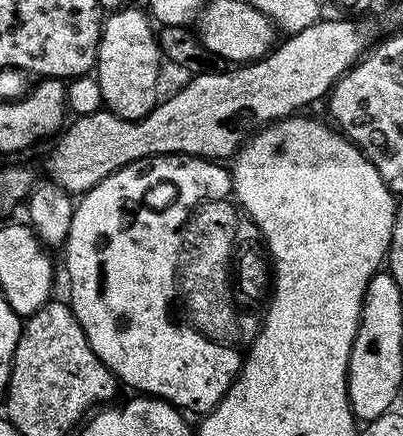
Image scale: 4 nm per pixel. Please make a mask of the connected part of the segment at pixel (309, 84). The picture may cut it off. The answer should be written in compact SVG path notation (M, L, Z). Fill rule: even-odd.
M352 18L321 19L307 29L290 34L286 43L278 42L263 59L216 73L194 75L188 80L190 83L186 87L179 88L170 99L162 98L142 119L125 120L106 109L90 115L76 116L74 123L70 122L56 136L57 144L45 163L49 170L48 178L67 192L84 193L103 181L103 177L140 159L150 159L152 155L197 155L201 159L214 161L232 160L258 129L276 123L278 119L296 116L300 107L305 107L316 99L324 100L337 82L374 46L378 38L376 29L371 24L364 23L361 20L364 18L354 18L357 19L354 23L349 19Z

